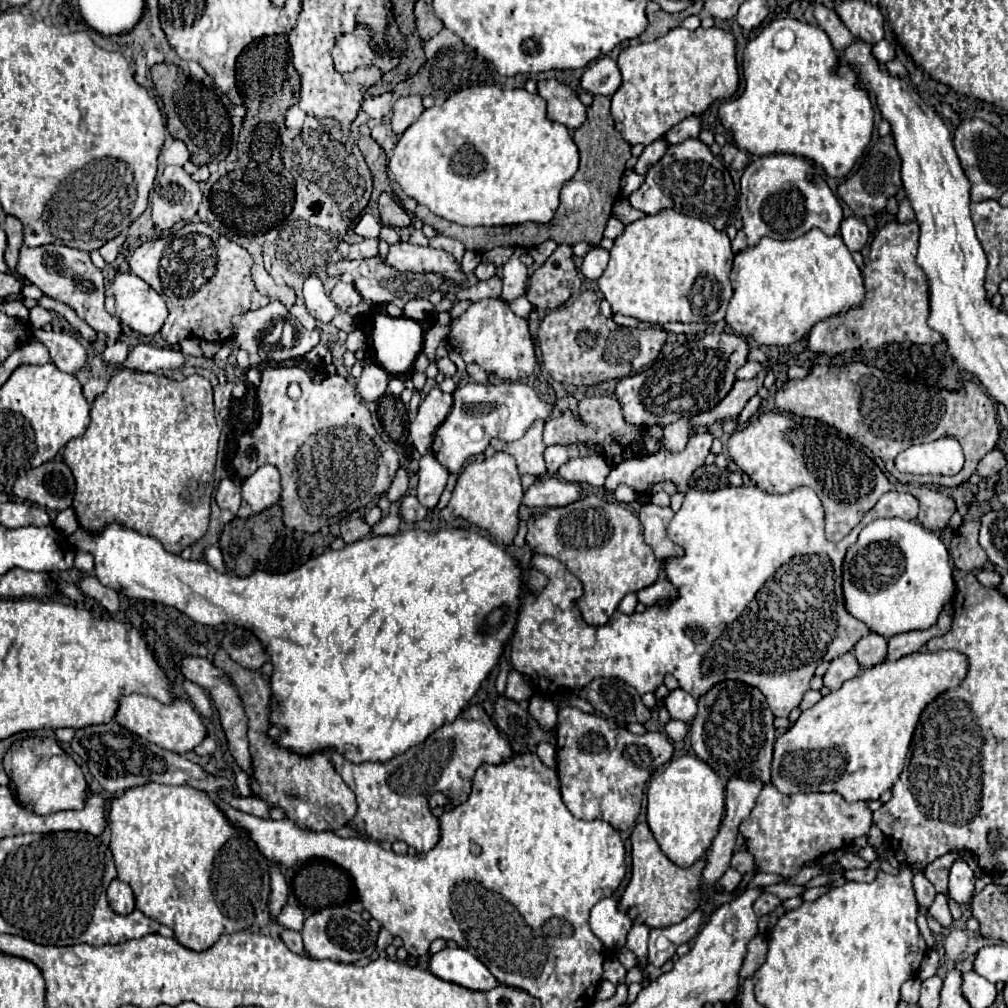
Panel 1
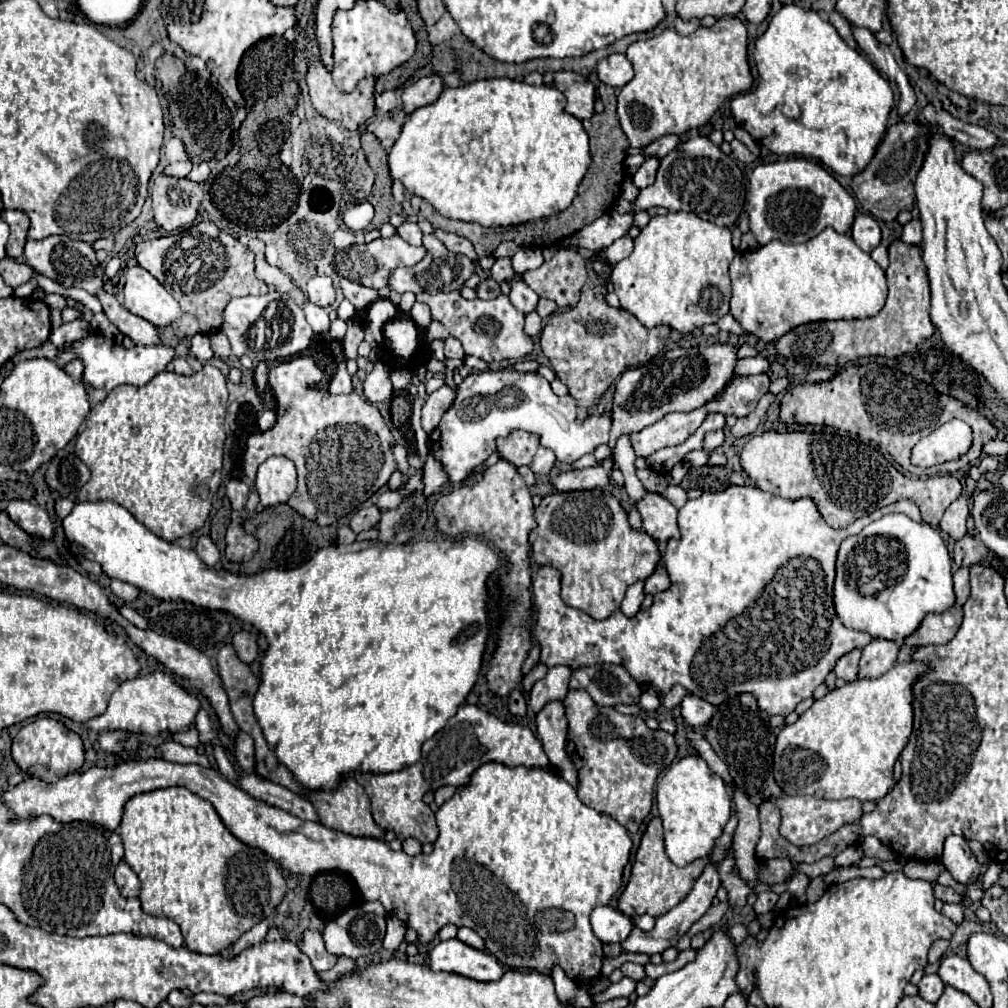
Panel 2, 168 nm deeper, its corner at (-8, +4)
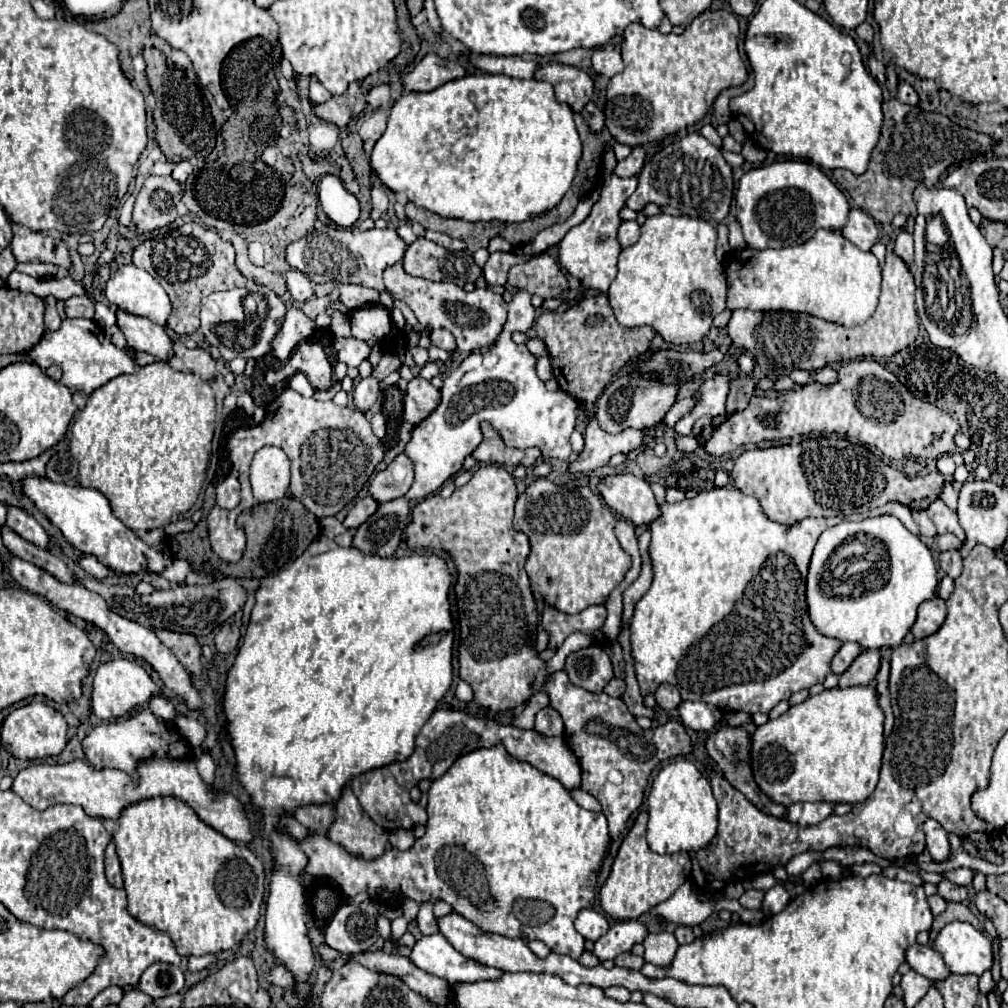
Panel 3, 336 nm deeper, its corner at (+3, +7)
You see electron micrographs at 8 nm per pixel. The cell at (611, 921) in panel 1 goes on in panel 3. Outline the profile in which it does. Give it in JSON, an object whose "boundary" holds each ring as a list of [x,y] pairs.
{"boundary":[[[582,909],[576,917],[576,931],[584,937],[584,939],[590,939],[590,941],[596,941],[600,939],[608,929],[608,919],[604,913],[596,911],[596,909]]]}

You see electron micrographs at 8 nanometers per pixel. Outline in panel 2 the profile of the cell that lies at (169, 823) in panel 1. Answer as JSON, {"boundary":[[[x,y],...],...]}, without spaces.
{"boundary":[[[163,788],[163,790],[153,790],[153,792],[145,792],[145,794],[137,794],[133,796],[127,804],[125,804],[125,812],[123,812],[123,820],[121,820],[121,826],[119,826],[119,836],[123,838],[123,846],[125,846],[125,862],[133,868],[133,872],[139,876],[141,880],[141,894],[139,894],[139,900],[141,900],[141,908],[143,912],[151,914],[151,916],[159,916],[159,918],[169,918],[173,922],[179,924],[181,932],[183,932],[183,938],[185,938],[185,948],[191,950],[191,952],[197,952],[197,954],[221,954],[225,952],[227,948],[233,946],[233,942],[245,934],[251,926],[255,926],[257,922],[265,920],[267,916],[271,916],[277,908],[277,904],[283,900],[285,896],[285,878],[281,874],[281,868],[261,850],[257,848],[249,848],[245,846],[241,840],[237,840],[227,828],[225,824],[221,822],[219,814],[215,812],[215,808],[211,806],[211,802],[199,798],[197,794],[189,792],[187,788]]]}

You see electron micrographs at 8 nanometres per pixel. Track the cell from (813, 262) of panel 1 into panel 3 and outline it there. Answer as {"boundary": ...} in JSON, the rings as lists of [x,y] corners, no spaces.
{"boundary":[[[818,229],[816,235],[796,247],[784,249],[742,249],[728,255],[724,263],[728,295],[726,309],[750,309],[750,311],[794,311],[794,313],[810,313],[814,317],[840,323],[846,327],[862,325],[878,307],[880,297],[880,265],[878,259],[870,251],[862,251],[844,239],[838,231]]]}

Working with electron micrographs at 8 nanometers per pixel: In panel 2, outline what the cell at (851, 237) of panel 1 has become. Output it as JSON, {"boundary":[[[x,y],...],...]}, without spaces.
{"boundary":[[[859,214],[853,222],[853,228],[851,228],[851,236],[855,240],[855,244],[865,250],[865,252],[871,252],[873,248],[879,246],[881,242],[881,228],[879,228],[879,222],[869,216],[869,214]]]}

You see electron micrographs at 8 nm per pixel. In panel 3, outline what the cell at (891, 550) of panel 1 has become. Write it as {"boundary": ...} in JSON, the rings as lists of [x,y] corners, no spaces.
{"boundary":[[[880,515],[826,529],[810,561],[806,601],[820,633],[856,641],[862,649],[898,647],[916,621],[920,603],[936,597],[938,573],[926,543],[896,517]]]}

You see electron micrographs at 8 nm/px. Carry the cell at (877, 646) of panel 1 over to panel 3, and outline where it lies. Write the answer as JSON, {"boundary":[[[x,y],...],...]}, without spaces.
{"boundary":[[[866,649],[840,675],[840,687],[868,685],[878,675],[878,669],[880,669],[880,651],[878,649]]]}

